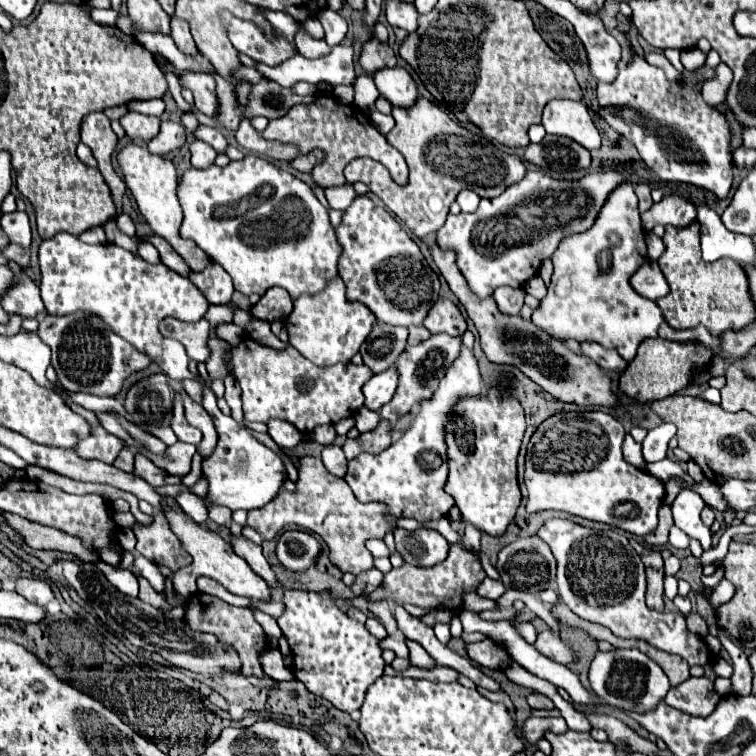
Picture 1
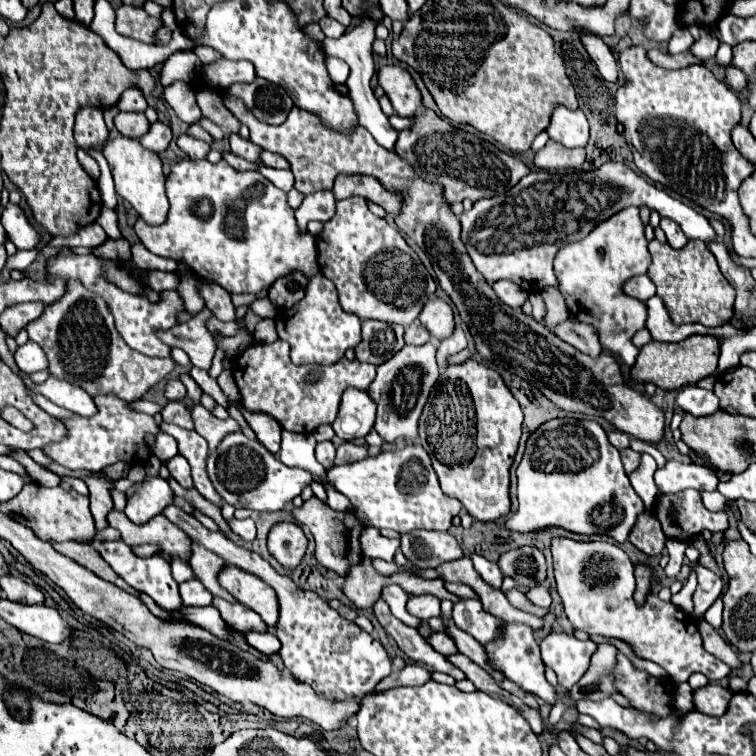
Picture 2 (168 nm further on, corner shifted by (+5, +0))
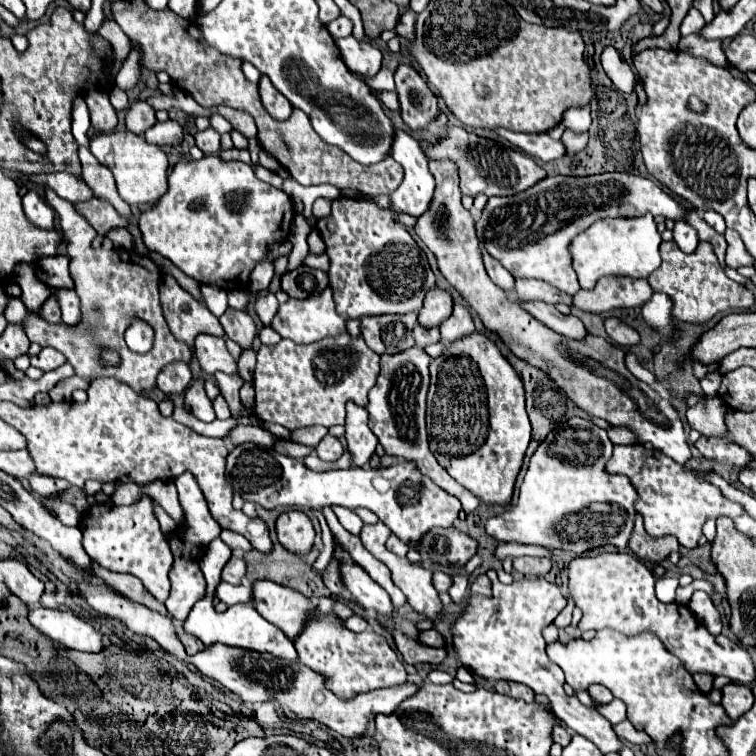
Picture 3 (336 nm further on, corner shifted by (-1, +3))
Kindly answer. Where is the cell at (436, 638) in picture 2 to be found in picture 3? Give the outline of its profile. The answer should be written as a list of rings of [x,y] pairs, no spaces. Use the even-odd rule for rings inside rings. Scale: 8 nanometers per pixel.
[[[435,629],[421,631],[419,633],[419,643],[425,643],[429,647],[443,647],[443,639],[441,639],[441,635]]]

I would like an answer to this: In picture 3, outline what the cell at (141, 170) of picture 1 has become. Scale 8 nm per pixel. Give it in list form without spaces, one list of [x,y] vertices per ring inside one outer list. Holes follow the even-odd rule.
[[[111,131],[111,133],[95,133],[89,139],[89,151],[99,159],[101,165],[109,167],[119,195],[129,205],[157,203],[167,189],[167,155],[157,147],[145,141],[143,135],[135,135],[131,131]]]

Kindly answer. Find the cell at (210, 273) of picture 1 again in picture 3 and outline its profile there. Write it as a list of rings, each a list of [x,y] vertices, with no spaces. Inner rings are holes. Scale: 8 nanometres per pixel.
[[[227,309],[221,317],[219,317],[223,331],[229,339],[233,339],[241,349],[251,349],[253,347],[253,339],[255,339],[255,323],[249,317],[249,313],[245,311],[233,311]]]

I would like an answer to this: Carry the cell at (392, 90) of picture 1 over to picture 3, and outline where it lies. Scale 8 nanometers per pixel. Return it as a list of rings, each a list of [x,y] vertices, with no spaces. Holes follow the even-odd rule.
[[[409,65],[397,67],[395,85],[401,103],[403,123],[413,131],[427,129],[439,115],[435,93],[427,87],[423,77]]]

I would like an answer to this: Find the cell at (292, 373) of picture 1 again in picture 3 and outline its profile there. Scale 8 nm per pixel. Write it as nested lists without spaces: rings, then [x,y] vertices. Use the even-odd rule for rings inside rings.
[[[341,333],[337,337],[325,337],[313,345],[297,345],[289,339],[283,339],[281,343],[267,347],[263,345],[257,353],[257,367],[253,377],[255,387],[255,407],[243,409],[243,415],[255,415],[261,421],[271,421],[287,427],[289,431],[309,425],[345,425],[345,405],[347,401],[353,401],[361,407],[367,405],[367,393],[375,385],[375,379],[379,375],[379,355],[373,353],[363,337],[351,337],[349,333]]]

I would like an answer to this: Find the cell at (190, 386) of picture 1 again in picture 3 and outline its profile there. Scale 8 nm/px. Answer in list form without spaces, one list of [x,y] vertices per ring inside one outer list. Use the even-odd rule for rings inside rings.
[[[173,361],[173,365],[167,365],[157,375],[157,389],[161,389],[165,395],[183,393],[189,383],[191,383],[191,371],[189,365],[183,361]]]

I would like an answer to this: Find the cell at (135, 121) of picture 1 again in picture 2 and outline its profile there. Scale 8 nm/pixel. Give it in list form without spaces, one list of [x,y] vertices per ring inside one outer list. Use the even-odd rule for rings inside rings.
[[[119,112],[115,116],[115,128],[127,138],[141,140],[149,132],[149,120],[143,112]]]

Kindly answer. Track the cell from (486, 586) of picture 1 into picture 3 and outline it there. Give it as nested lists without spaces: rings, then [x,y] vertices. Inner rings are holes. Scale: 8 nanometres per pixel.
[[[433,571],[433,587],[435,587],[439,593],[447,591],[447,589],[451,587],[451,577],[449,577],[447,573],[443,573],[443,571]]]

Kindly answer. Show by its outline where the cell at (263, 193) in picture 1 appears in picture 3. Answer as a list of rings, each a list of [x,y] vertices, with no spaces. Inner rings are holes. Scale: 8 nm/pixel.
[[[217,155],[199,161],[177,163],[167,179],[167,193],[139,219],[139,229],[149,251],[159,253],[177,265],[185,275],[199,283],[219,285],[225,291],[243,289],[249,285],[253,267],[267,255],[267,247],[289,235],[289,225],[295,217],[291,197],[285,191],[271,187],[255,177],[251,165],[223,161]]]

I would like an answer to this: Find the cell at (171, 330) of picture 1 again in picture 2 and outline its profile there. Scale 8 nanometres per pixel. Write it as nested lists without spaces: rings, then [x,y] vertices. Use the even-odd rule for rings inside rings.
[[[204,307],[203,312],[199,312],[197,316],[193,316],[191,320],[177,324],[169,330],[163,332],[155,332],[159,334],[167,346],[177,346],[181,350],[187,352],[187,356],[191,358],[193,366],[201,368],[201,370],[209,370],[213,354],[217,350],[217,344],[211,336],[211,332],[207,332],[207,320],[211,316],[211,311]]]

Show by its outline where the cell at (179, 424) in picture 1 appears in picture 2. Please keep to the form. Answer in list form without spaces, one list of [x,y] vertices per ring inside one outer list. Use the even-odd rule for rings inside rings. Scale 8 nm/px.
[[[167,402],[161,410],[161,416],[163,416],[163,422],[171,422],[171,424],[177,424],[181,428],[193,430],[189,406],[183,402]]]

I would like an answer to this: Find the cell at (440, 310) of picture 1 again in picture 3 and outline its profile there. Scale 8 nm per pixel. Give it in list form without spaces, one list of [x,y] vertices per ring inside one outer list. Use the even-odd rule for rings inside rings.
[[[431,289],[427,295],[425,295],[425,301],[423,301],[423,309],[419,311],[419,325],[423,327],[437,327],[441,325],[449,313],[453,311],[453,299],[447,291],[443,289]]]

